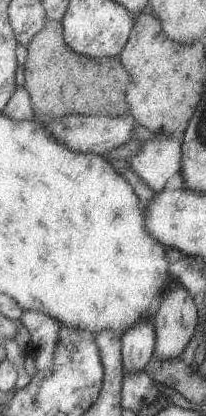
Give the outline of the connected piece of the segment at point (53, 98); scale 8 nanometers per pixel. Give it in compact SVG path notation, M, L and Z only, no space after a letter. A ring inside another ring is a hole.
M46 20L44 28L28 42L23 67L24 85L35 116L53 120L66 115L120 116L128 114L125 101L131 75L122 66L119 57L88 58L72 52L62 40L60 21Z

